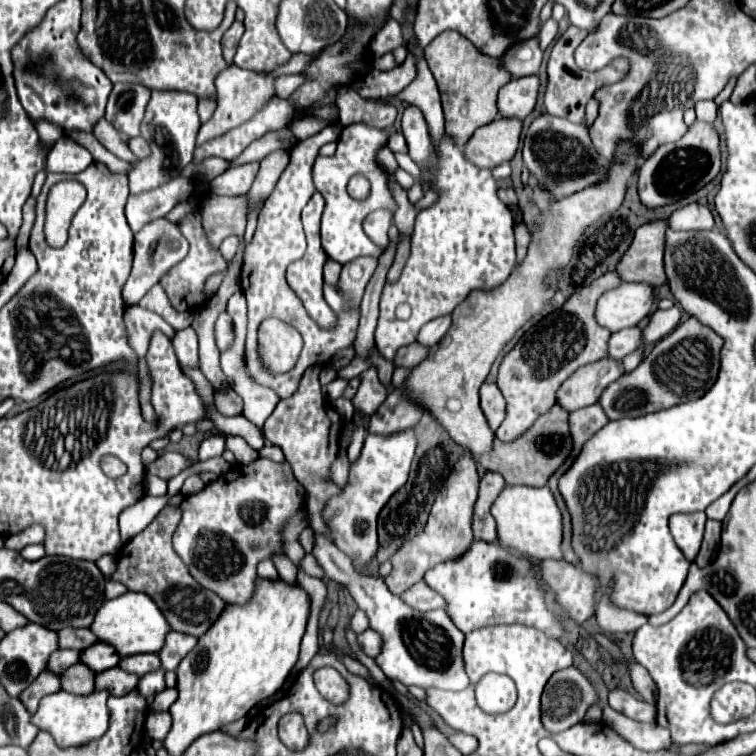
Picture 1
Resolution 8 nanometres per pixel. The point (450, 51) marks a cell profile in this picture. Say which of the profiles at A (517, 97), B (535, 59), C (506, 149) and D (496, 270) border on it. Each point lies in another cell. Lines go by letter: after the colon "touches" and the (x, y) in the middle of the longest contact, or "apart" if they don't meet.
A: touches (497, 96)
B: touches (505, 68)
C: touches (479, 127)
D: touches (453, 139)

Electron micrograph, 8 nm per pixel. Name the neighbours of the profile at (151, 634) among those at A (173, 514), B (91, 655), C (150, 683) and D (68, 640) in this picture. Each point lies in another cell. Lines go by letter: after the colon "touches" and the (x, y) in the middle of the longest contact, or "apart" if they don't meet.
A: touches (156, 604)
B: touches (112, 646)
C: apart
D: touches (94, 633)

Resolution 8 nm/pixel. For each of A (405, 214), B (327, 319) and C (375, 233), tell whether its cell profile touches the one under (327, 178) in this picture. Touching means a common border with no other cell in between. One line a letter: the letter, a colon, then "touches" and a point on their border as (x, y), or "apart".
A: touches (392, 194)
B: touches (320, 224)
C: touches (367, 234)

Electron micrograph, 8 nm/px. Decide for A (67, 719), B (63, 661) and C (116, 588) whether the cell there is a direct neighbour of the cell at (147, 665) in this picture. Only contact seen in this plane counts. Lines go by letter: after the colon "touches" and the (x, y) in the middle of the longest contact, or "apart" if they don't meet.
A: apart
B: apart
C: apart

